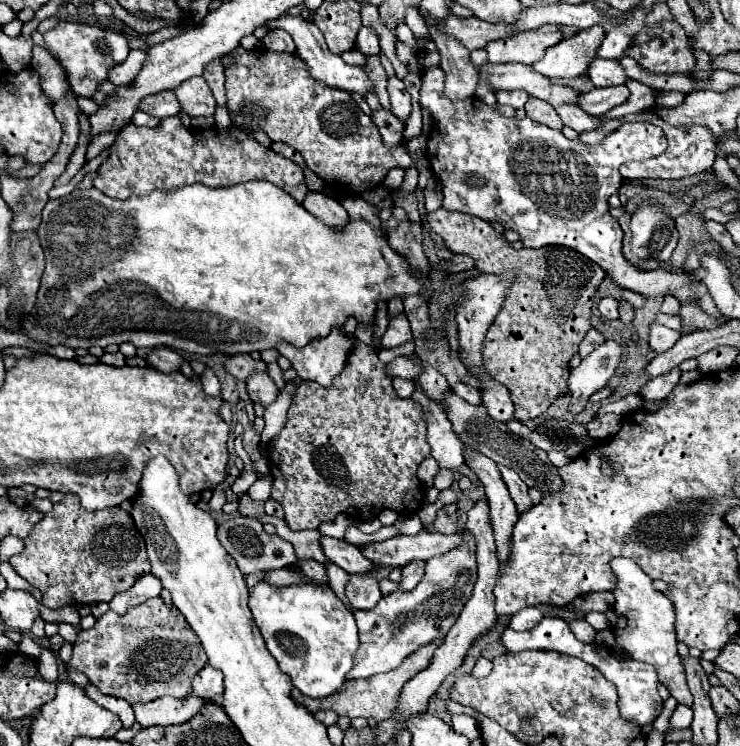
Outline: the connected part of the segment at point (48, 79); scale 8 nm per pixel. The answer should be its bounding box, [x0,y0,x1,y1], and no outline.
[31,46,69,102]

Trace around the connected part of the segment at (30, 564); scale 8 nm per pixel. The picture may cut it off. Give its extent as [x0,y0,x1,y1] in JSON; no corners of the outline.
[9,494,151,608]

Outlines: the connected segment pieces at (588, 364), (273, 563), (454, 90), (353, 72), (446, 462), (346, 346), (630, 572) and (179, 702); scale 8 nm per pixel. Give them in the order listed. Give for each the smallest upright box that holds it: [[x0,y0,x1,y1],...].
[[569,340,621,414],[219,514,327,582],[429,26,477,102],[267,16,375,96],[411,386,465,472],[275,328,355,386],[611,558,693,706],[133,696,205,728]]

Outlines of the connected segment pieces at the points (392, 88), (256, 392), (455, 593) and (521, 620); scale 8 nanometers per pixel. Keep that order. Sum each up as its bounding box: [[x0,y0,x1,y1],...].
[[387,76,412,122],[245,372,279,406],[349,528,477,678],[509,606,545,630]]

